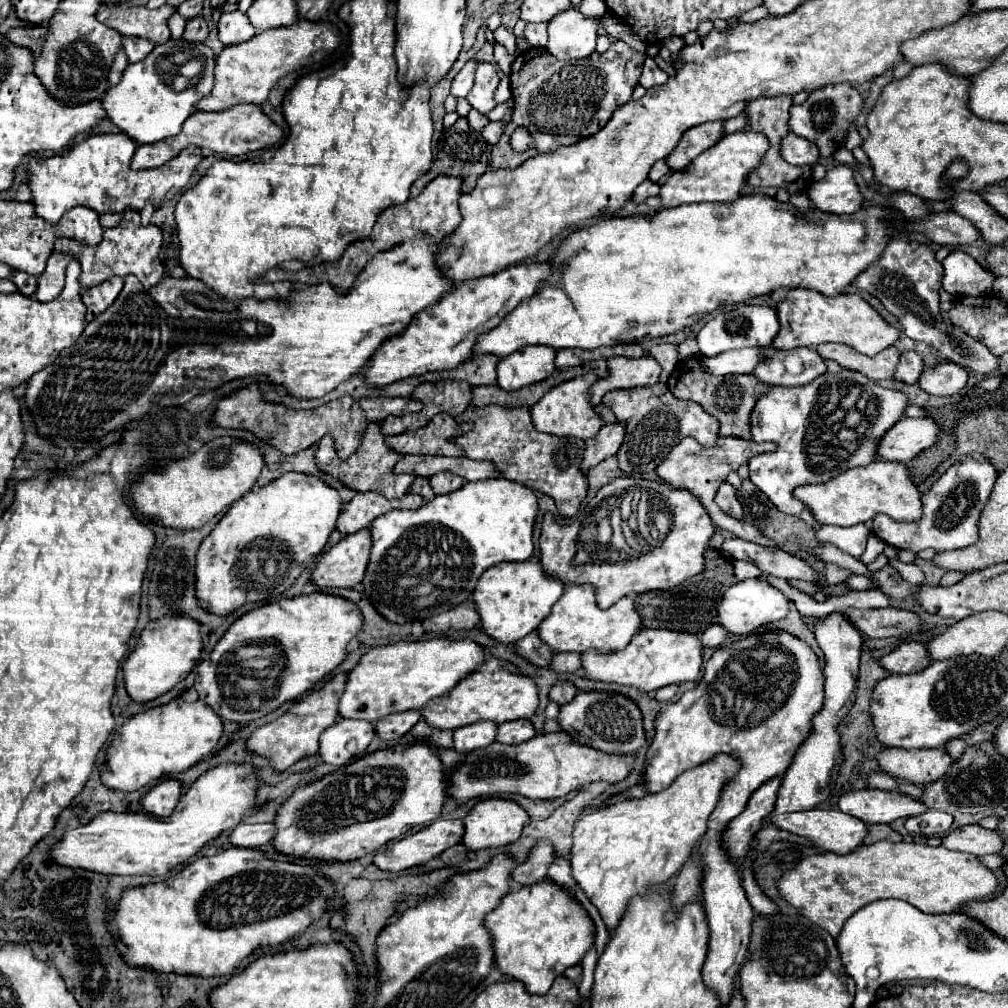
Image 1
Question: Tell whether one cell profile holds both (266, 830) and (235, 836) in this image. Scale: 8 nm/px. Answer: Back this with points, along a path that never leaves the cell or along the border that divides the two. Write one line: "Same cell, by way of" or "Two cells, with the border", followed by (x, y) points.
Same cell, by way of (251, 829)

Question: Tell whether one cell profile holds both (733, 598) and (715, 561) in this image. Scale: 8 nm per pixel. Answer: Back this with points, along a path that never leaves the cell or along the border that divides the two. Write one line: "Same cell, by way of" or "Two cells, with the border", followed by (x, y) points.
Two cells, with the border (717, 622), (718, 605), (722, 601), (724, 593), (732, 585), (739, 582)

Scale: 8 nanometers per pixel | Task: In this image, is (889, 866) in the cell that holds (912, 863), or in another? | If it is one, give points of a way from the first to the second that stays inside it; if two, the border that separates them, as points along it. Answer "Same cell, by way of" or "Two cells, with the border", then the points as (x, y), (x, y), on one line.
Same cell, by way of (901, 861)

